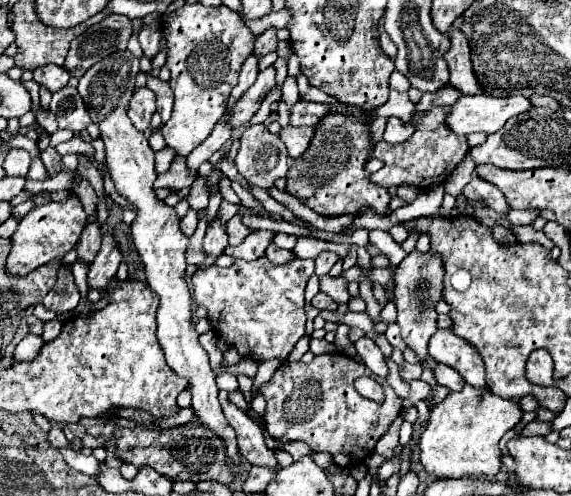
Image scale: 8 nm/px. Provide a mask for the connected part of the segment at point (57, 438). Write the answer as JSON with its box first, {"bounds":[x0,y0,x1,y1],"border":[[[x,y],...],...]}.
{"bounds":[48,426,69,448],"border":[[[53,426],[53,428],[51,428],[51,430],[49,431],[48,436],[49,443],[57,448],[67,447],[69,444],[63,431],[58,426]]]}

